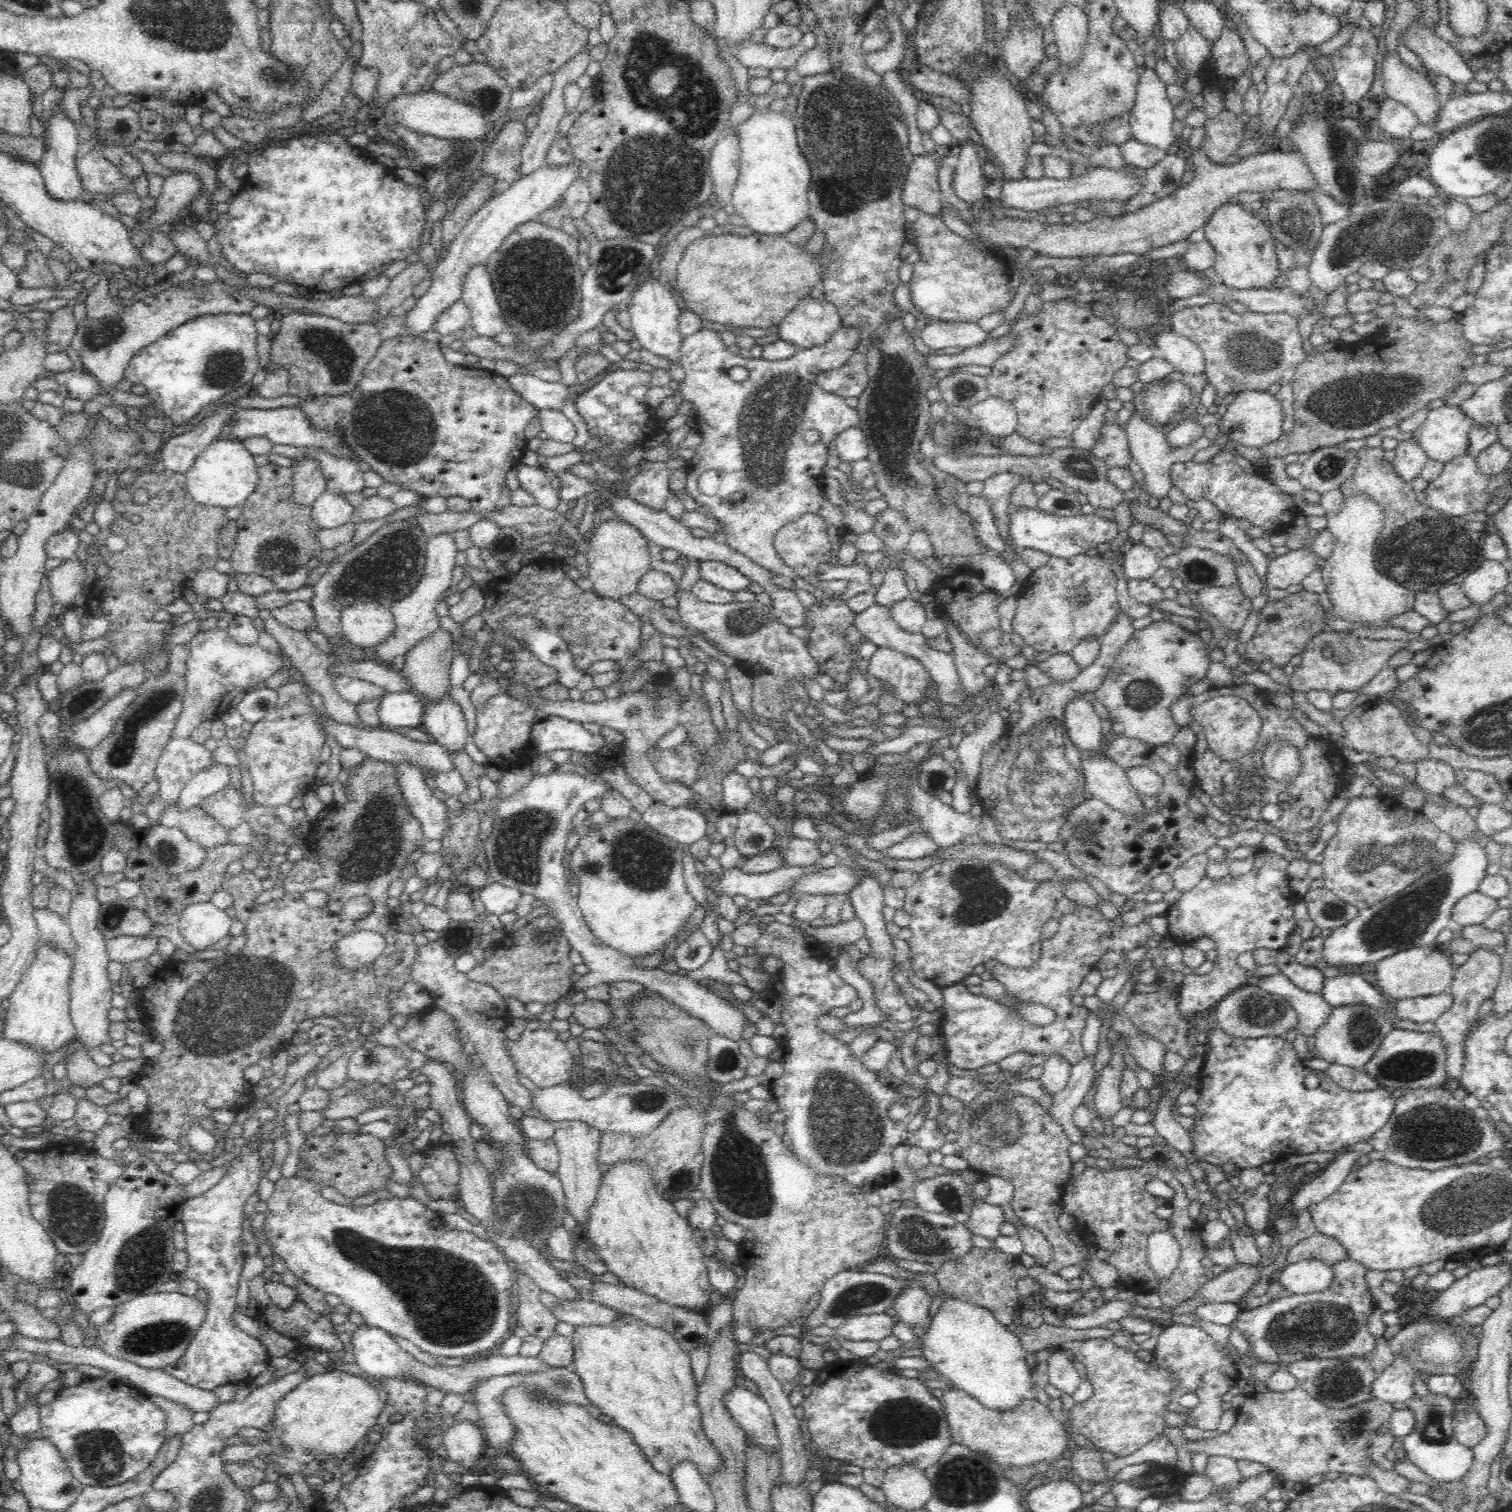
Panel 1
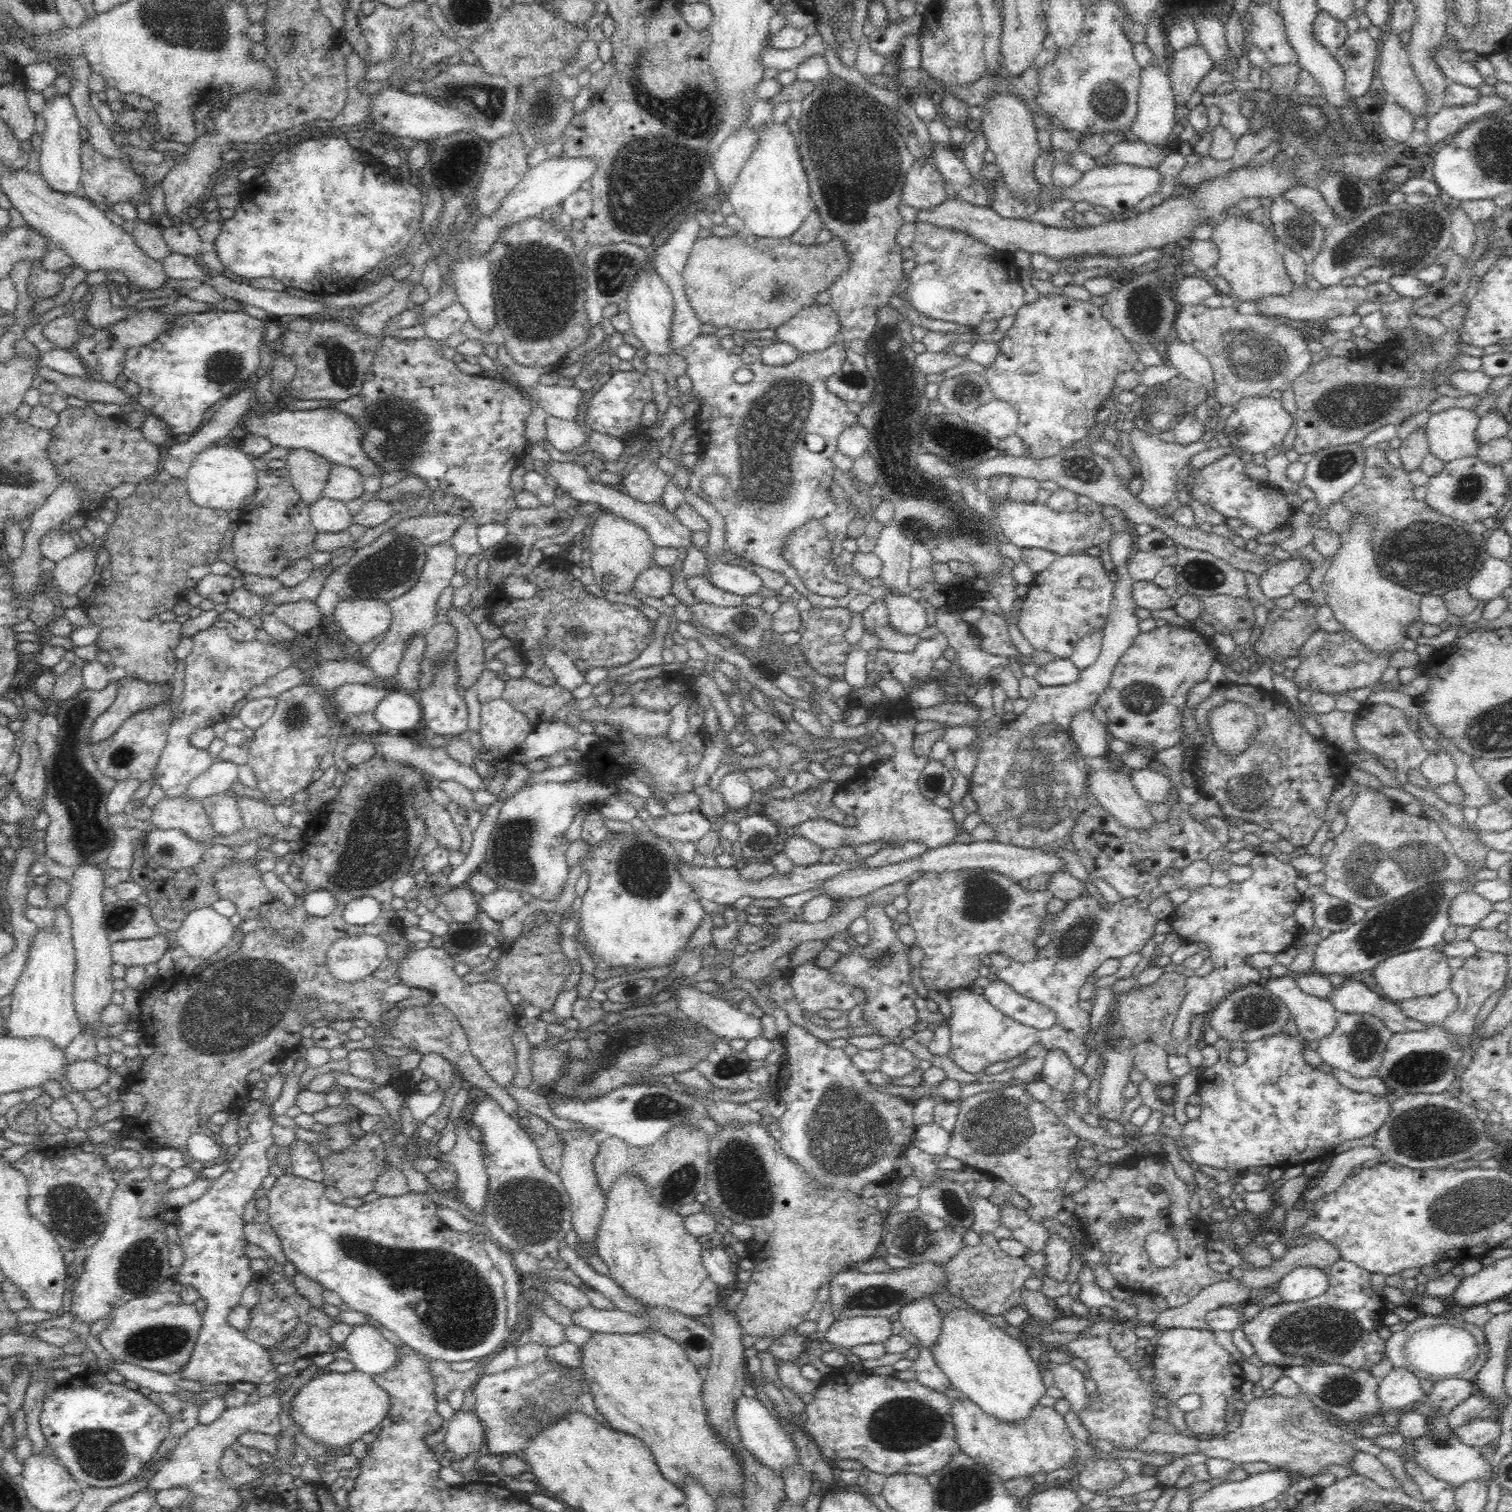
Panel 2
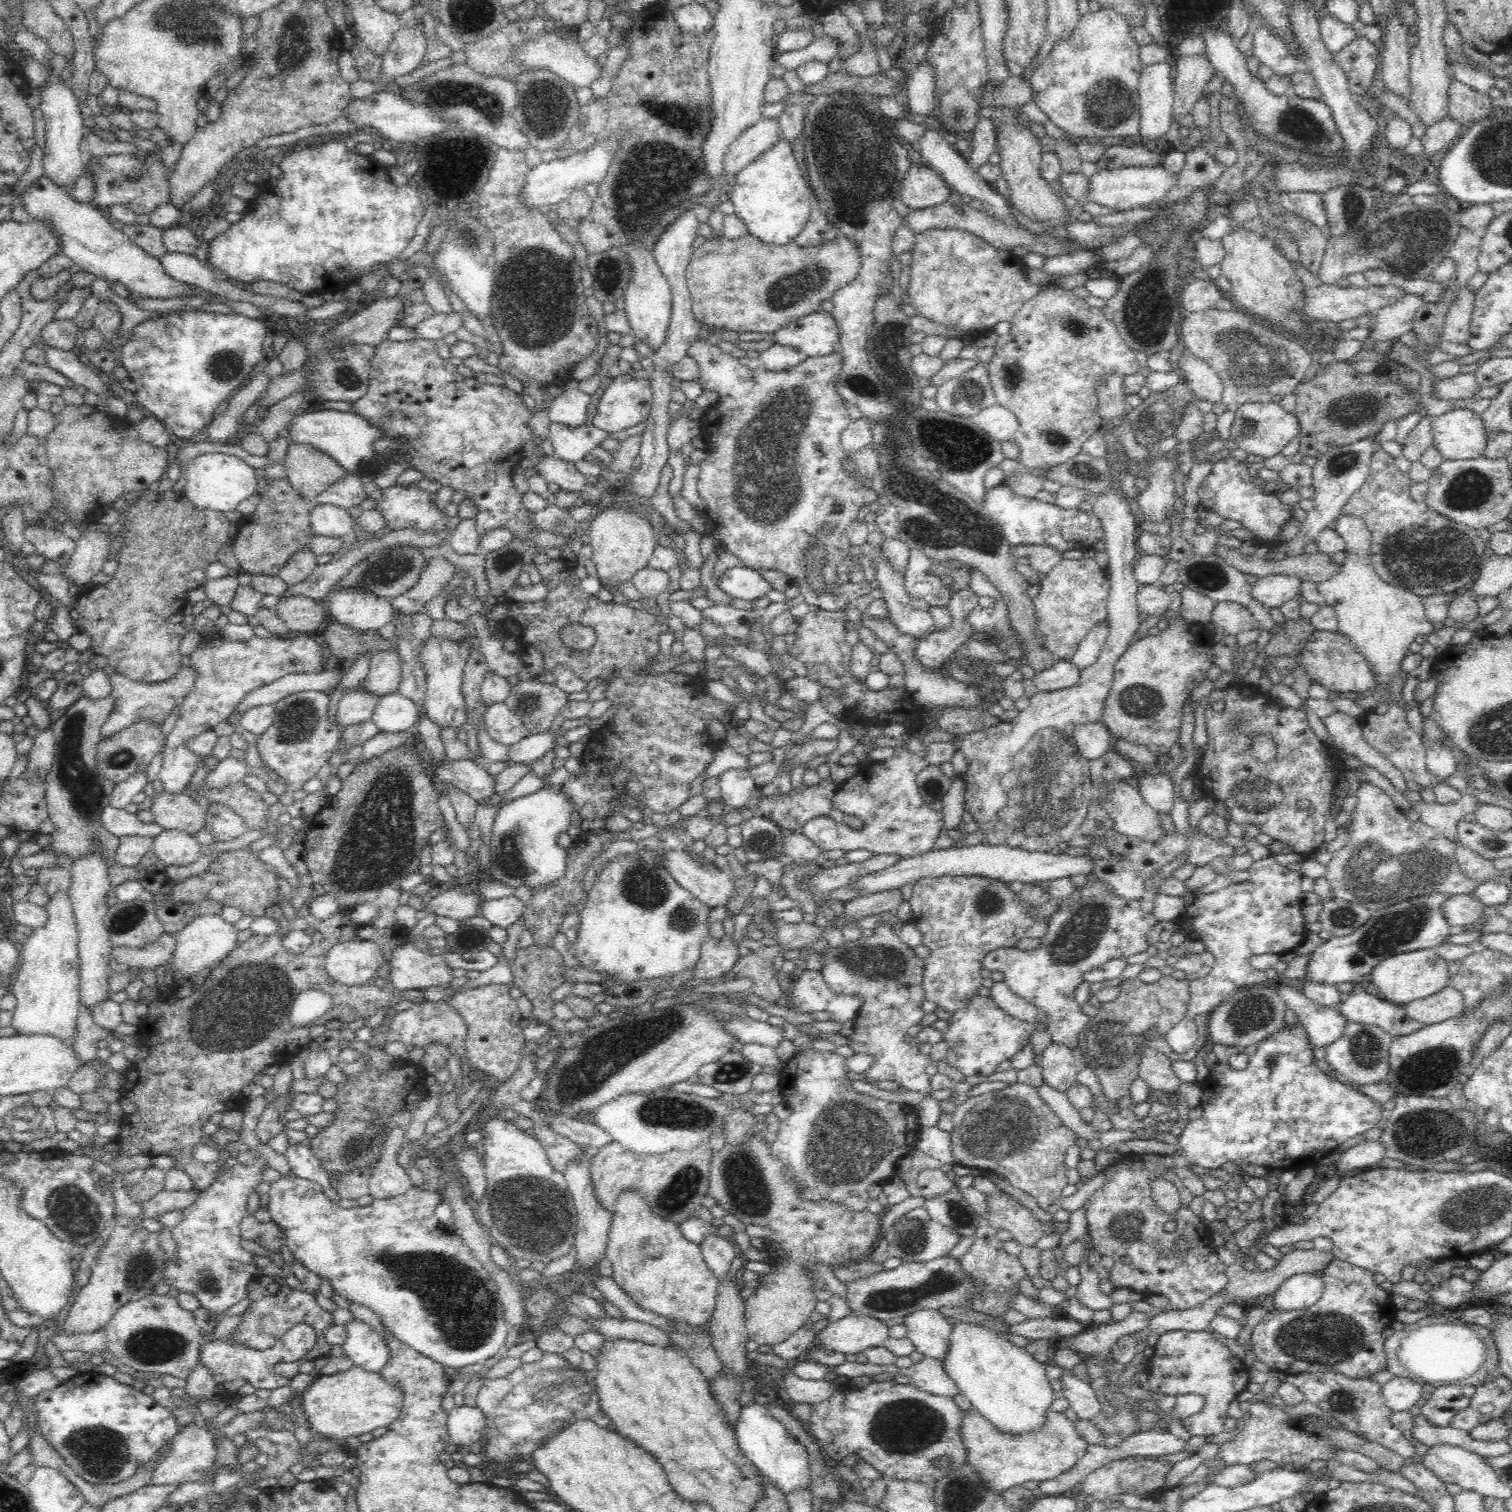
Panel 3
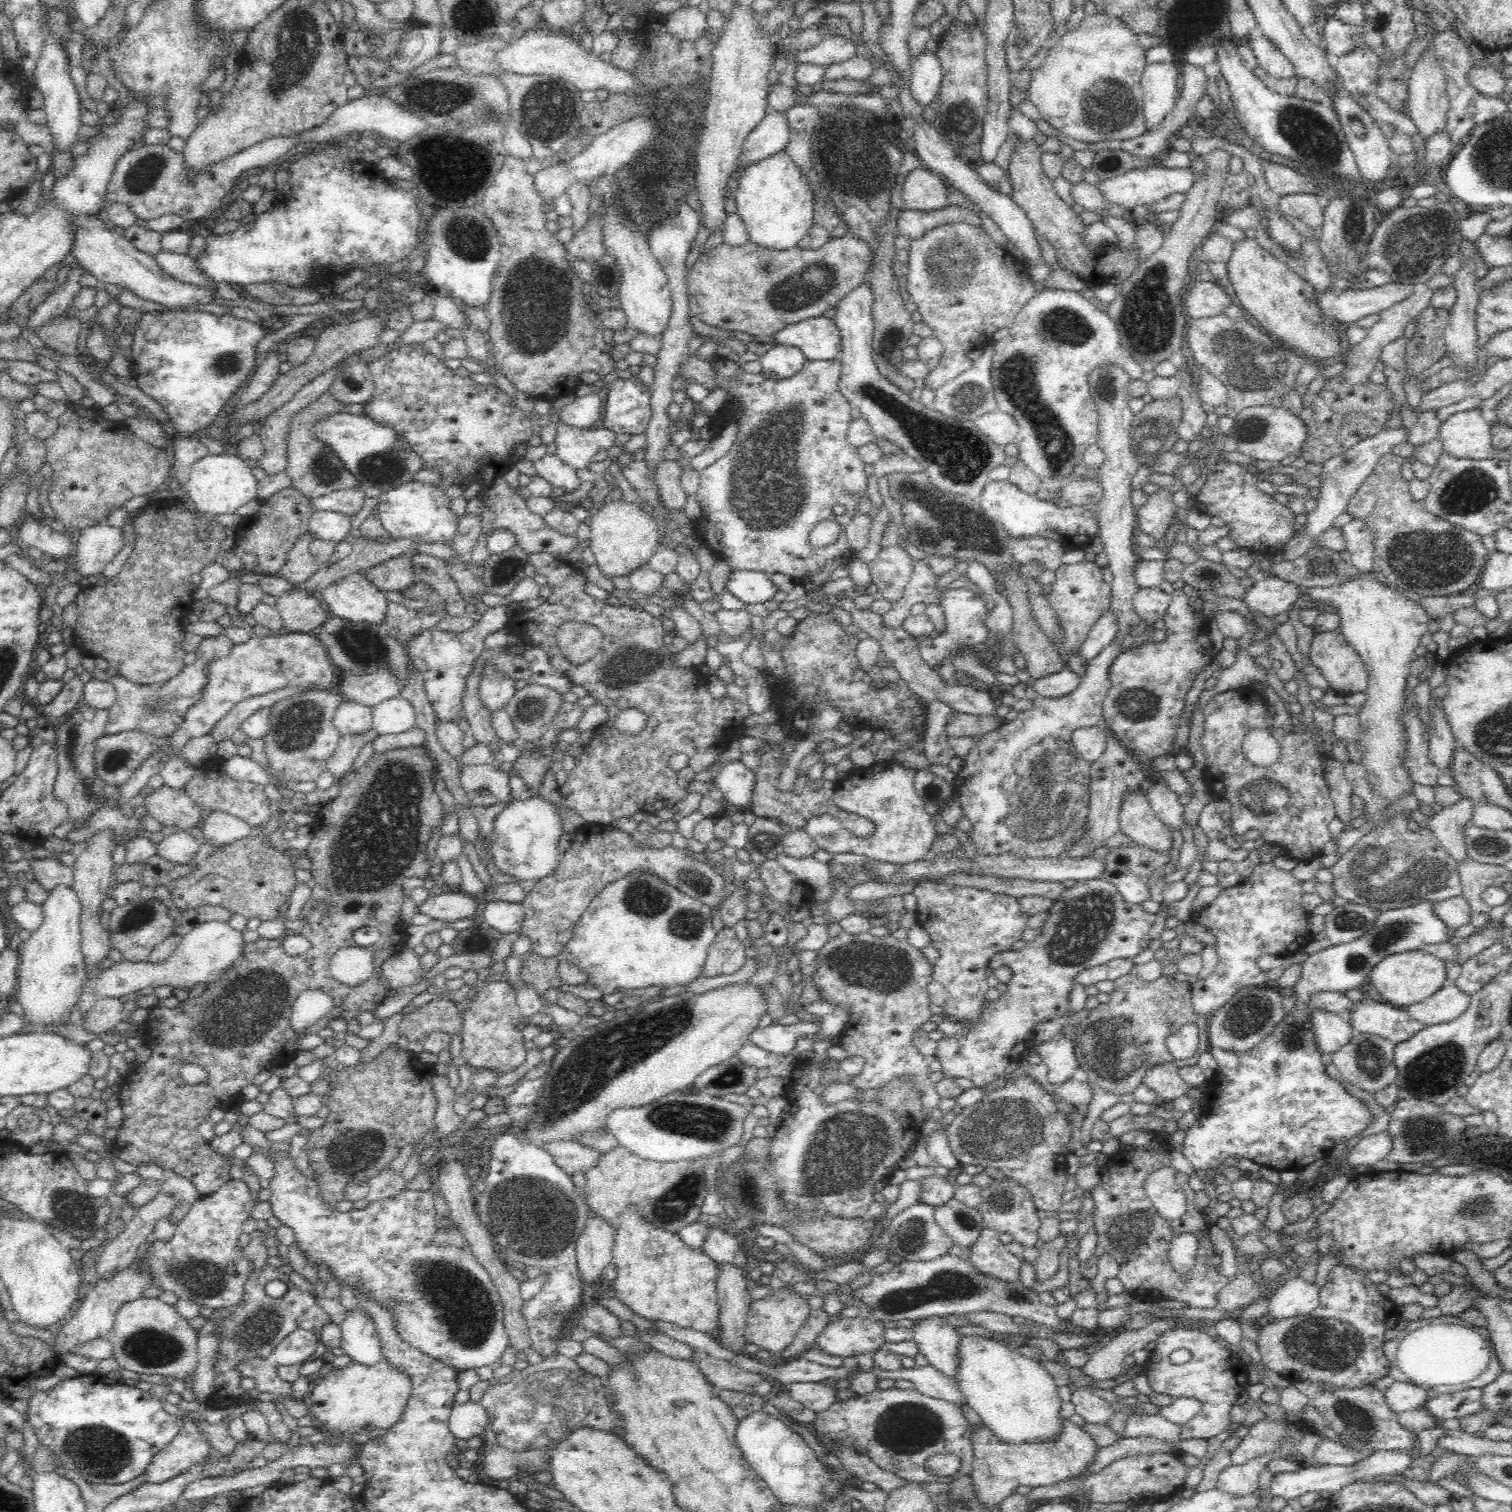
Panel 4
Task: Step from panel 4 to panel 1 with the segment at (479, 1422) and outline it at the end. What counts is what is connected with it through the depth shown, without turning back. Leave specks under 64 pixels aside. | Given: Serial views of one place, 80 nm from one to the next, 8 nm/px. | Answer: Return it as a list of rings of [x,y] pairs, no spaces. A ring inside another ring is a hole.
[[[461,1420],[444,1428],[443,1447],[447,1460],[459,1462],[464,1466],[474,1466],[478,1456],[484,1453],[486,1443],[478,1423]]]

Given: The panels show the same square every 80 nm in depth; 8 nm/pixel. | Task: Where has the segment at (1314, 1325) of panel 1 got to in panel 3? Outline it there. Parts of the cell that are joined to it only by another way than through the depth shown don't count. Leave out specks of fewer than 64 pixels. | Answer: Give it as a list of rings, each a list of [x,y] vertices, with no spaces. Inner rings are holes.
[[[1333,1258],[1323,1273],[1322,1294],[1316,1304],[1292,1312],[1268,1311],[1264,1319],[1254,1326],[1251,1338],[1257,1361],[1288,1376],[1334,1372],[1349,1380],[1372,1380],[1372,1376],[1387,1369],[1383,1348],[1387,1338],[1382,1333],[1395,1320],[1398,1309],[1389,1293],[1375,1282],[1373,1272]]]

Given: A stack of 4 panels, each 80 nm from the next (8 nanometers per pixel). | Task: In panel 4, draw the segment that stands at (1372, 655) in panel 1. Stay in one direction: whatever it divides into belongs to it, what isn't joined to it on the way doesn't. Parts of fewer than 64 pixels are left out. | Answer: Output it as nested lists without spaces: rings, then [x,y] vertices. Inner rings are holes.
[[[1339,626],[1316,633],[1309,657],[1332,691],[1345,695],[1366,690],[1368,676],[1365,665],[1348,644]]]

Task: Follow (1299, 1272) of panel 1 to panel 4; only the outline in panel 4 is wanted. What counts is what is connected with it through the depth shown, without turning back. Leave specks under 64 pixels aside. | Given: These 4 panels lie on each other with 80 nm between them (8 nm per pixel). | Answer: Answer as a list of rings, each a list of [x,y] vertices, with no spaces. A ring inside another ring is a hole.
[[[1300,1277],[1286,1279],[1283,1287],[1280,1287],[1268,1300],[1267,1317],[1280,1322],[1309,1315],[1318,1308],[1319,1292],[1317,1285],[1308,1283]]]

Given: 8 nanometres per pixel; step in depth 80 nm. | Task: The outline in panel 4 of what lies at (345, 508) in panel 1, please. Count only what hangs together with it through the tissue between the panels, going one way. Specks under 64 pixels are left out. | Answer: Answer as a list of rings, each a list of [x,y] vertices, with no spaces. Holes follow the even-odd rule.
[[[313,511],[308,524],[307,533],[313,540],[338,543],[349,538],[351,518],[337,512]]]

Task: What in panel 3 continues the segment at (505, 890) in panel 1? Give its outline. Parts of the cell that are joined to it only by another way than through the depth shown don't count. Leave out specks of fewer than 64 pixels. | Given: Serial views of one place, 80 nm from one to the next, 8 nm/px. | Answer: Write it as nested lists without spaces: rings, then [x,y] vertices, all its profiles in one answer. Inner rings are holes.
[[[500,898],[500,900],[481,901],[482,917],[492,927],[508,930],[523,918],[525,907],[517,898]]]

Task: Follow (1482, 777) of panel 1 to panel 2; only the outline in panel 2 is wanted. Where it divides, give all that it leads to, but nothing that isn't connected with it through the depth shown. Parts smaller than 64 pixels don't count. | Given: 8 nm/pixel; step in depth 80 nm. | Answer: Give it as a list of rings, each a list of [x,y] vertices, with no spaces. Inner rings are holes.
[[[1437,732],[1434,737],[1436,745],[1439,750],[1446,751],[1455,762],[1455,782],[1463,787],[1464,800],[1456,807],[1458,809],[1477,808],[1479,809],[1486,804],[1492,803],[1492,799],[1488,793],[1485,781],[1480,778],[1475,766],[1473,765],[1473,758],[1462,752],[1450,739],[1446,738],[1441,732]]]

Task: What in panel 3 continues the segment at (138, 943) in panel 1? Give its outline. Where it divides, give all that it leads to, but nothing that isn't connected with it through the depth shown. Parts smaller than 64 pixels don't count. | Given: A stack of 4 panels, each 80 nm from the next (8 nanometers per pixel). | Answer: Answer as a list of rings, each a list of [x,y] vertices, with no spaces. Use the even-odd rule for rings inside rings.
[[[166,933],[160,940],[156,940],[152,946],[148,946],[144,950],[114,948],[111,951],[111,959],[116,960],[121,966],[158,969],[158,967],[166,965],[174,955],[178,940],[176,936]]]

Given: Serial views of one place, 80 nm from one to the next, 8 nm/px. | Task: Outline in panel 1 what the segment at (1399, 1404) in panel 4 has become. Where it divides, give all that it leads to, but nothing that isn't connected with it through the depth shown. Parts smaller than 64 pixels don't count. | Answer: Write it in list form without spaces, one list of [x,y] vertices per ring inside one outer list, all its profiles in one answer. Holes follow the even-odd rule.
[[[1394,1360],[1372,1386],[1372,1395],[1385,1404],[1404,1404],[1416,1396],[1417,1373],[1406,1360]]]

